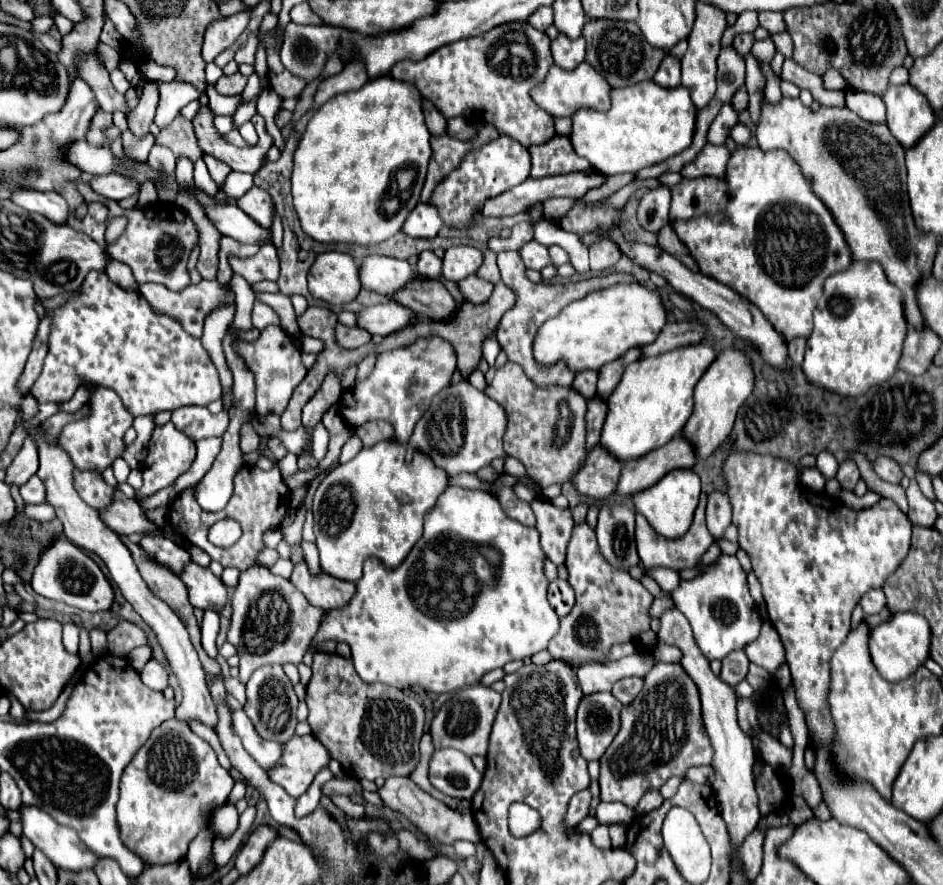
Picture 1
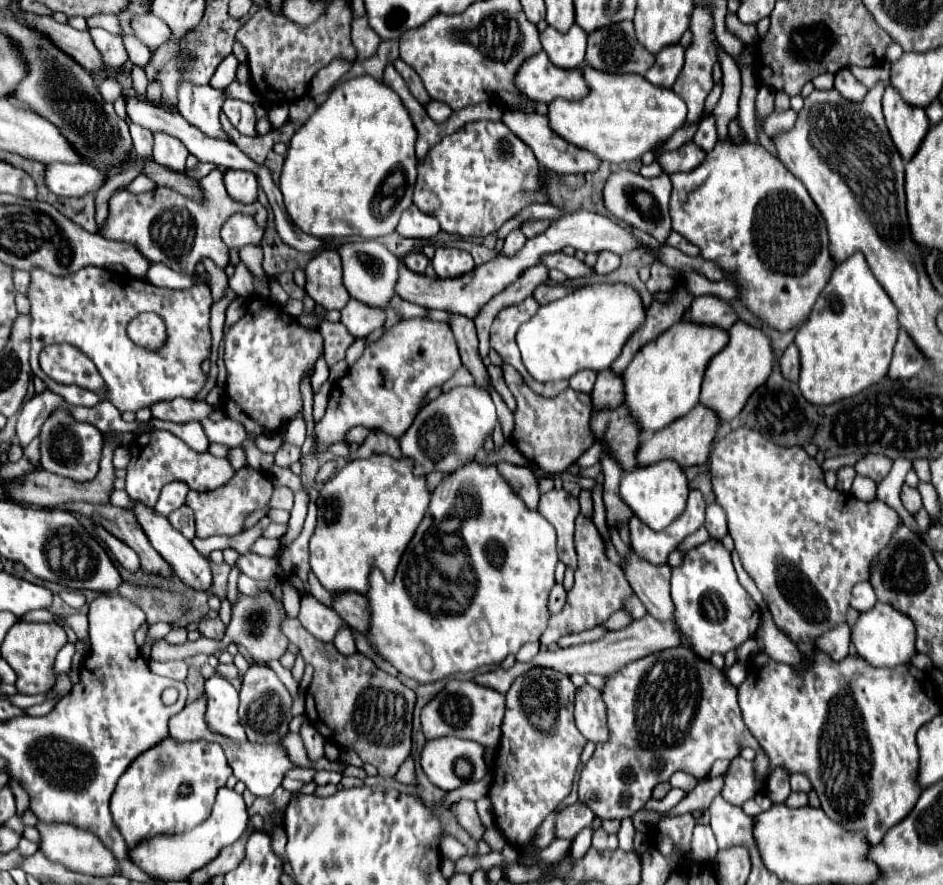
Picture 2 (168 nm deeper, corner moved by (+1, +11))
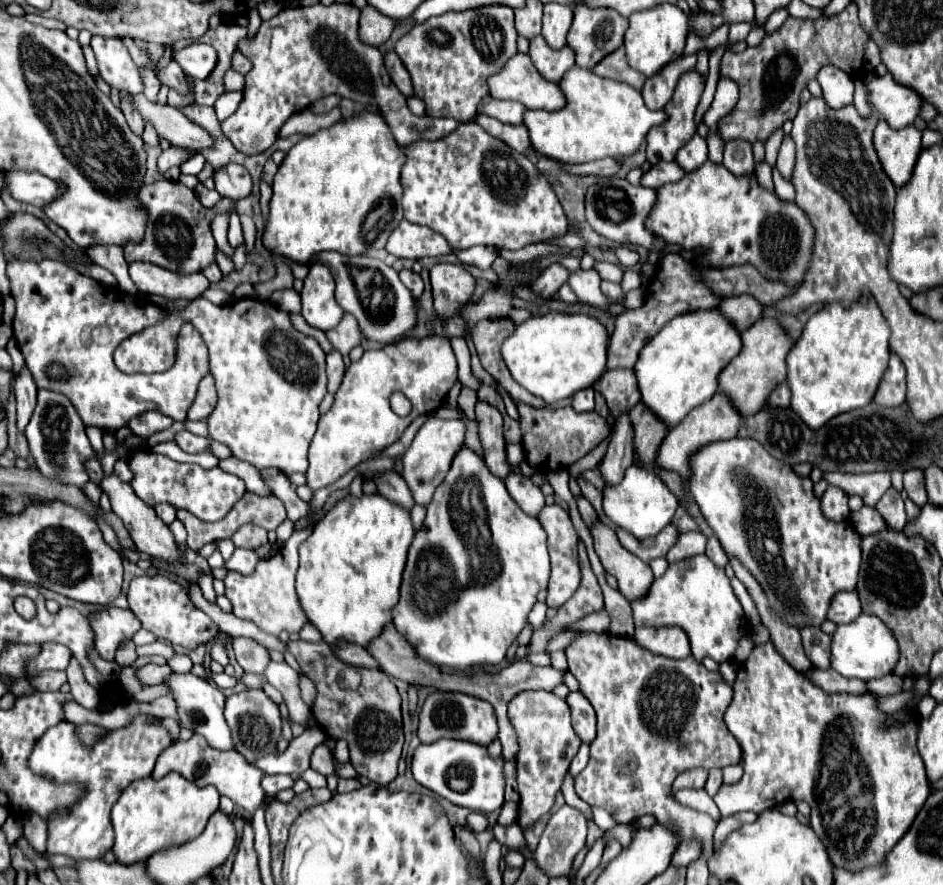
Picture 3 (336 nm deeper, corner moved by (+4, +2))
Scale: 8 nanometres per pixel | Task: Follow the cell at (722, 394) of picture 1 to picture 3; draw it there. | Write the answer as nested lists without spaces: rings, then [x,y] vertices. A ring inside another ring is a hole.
[[[775,318],[757,320],[749,330],[741,334],[741,338],[743,338],[743,350],[719,374],[717,392],[731,398],[733,406],[737,406],[741,416],[751,416],[751,414],[757,414],[757,410],[761,410],[769,394],[785,380],[787,376],[785,358],[793,346],[793,340]]]

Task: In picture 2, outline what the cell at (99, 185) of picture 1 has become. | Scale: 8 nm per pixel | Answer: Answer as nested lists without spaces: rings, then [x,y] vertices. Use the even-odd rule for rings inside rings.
[[[50,163],[46,165],[46,185],[52,193],[62,197],[82,197],[86,193],[96,193],[106,185],[108,177],[100,177],[92,165],[68,165]]]

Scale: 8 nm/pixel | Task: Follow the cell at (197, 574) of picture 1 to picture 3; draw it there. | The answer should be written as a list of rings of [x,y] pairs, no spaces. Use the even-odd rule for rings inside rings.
[[[99,458],[87,460],[85,468],[87,468],[87,474],[89,474],[89,480],[97,482],[101,486],[101,490],[109,496],[113,512],[123,520],[123,524],[129,530],[131,540],[137,546],[137,550],[141,550],[147,556],[163,558],[163,560],[177,560],[181,556],[179,550],[177,550],[177,544],[175,544],[175,538],[173,538],[171,530],[161,522],[161,518],[157,518],[157,514],[155,514],[155,510],[151,506],[141,502],[141,498],[137,498],[137,494],[133,494],[133,488],[129,484],[121,482],[115,474],[105,474],[103,468],[101,468],[101,460]]]

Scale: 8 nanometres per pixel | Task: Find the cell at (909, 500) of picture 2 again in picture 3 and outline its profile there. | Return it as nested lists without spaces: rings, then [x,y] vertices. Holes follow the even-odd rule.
[[[891,488],[875,506],[875,510],[881,514],[881,518],[885,518],[885,524],[887,528],[893,528],[893,530],[903,530],[905,526],[905,508],[903,508],[903,500],[901,500],[901,494]]]

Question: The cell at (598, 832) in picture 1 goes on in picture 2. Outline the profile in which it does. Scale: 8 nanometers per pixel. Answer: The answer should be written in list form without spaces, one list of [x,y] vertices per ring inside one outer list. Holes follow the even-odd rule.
[[[598,827],[594,831],[594,837],[592,837],[592,847],[600,849],[600,851],[604,851],[604,849],[616,849],[618,847],[618,837],[610,835],[602,827]]]

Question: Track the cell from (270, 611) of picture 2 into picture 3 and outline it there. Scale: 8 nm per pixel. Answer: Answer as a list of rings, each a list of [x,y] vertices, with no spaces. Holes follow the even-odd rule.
[[[233,638],[233,650],[235,650],[235,658],[239,662],[239,666],[245,672],[253,672],[253,674],[263,674],[267,664],[269,664],[269,654],[265,650],[265,646],[257,644],[251,638]]]

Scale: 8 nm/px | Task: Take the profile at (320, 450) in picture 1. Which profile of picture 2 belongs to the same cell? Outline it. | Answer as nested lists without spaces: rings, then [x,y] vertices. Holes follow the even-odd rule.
[[[324,383],[322,389],[314,395],[314,421],[316,421],[316,423],[324,417],[324,409],[326,409],[328,393],[330,393],[330,383]]]

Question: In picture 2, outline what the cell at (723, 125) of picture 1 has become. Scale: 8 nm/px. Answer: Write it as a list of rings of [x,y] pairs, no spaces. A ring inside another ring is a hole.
[[[714,115],[704,117],[704,119],[700,121],[698,131],[696,131],[696,135],[694,135],[692,141],[694,141],[698,147],[702,147],[704,151],[712,151],[712,149],[714,149],[714,145],[718,143],[718,131],[716,131],[716,119],[714,119]]]

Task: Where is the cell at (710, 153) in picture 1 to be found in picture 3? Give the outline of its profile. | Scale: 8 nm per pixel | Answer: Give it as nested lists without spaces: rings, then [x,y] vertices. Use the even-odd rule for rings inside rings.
[[[661,162],[661,164],[651,166],[651,170],[643,174],[641,186],[659,188],[669,182],[679,182],[683,176],[685,176],[685,172],[677,166],[677,162]]]

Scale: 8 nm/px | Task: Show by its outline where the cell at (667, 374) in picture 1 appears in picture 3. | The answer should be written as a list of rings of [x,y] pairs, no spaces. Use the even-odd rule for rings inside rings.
[[[715,308],[673,318],[673,322],[641,350],[635,364],[645,406],[669,426],[679,424],[695,406],[707,402],[717,392],[721,370],[741,352],[741,346],[741,334],[733,330]]]

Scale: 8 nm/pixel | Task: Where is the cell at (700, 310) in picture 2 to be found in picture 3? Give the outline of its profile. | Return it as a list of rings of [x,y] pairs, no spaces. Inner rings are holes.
[[[749,294],[723,298],[719,308],[737,326],[739,332],[745,332],[753,322],[761,318],[761,312],[763,312],[763,306],[759,304],[759,300],[755,300]]]

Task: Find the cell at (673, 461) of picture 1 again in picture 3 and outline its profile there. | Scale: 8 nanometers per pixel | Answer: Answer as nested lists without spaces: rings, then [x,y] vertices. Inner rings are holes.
[[[715,394],[709,402],[703,402],[701,406],[697,406],[697,410],[691,410],[677,426],[673,426],[669,430],[669,434],[665,436],[659,454],[657,454],[657,464],[665,470],[675,470],[681,474],[683,480],[687,480],[689,474],[689,456],[699,450],[701,446],[715,442],[715,440],[729,440],[735,438],[739,428],[743,426],[743,416],[733,408],[733,404],[729,402],[729,398],[725,394]]]

